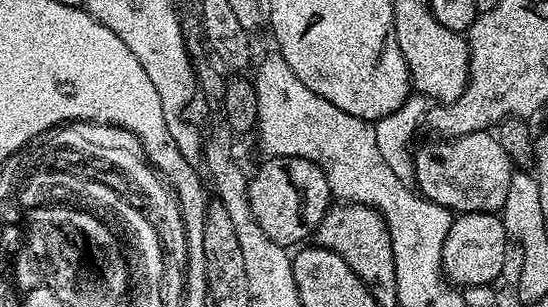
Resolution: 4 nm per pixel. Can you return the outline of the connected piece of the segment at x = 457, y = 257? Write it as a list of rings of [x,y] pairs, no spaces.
[[[487,212],[458,214],[447,233],[447,241],[443,247],[441,269],[444,278],[461,289],[496,284],[496,279],[500,277],[501,270],[505,267],[509,247],[511,248],[511,240],[505,231],[500,214]]]

